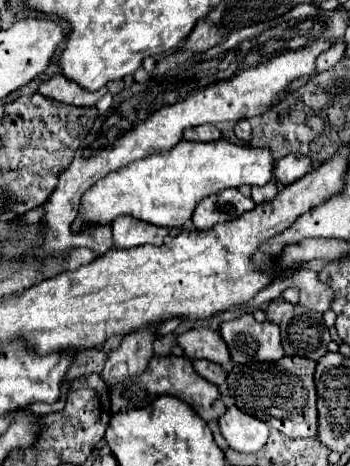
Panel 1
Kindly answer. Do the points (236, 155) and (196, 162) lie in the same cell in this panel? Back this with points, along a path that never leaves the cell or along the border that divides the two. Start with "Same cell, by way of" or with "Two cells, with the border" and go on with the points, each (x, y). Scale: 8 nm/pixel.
Same cell, by way of (232, 162), (197, 161)

